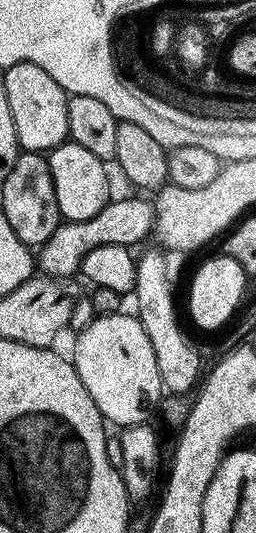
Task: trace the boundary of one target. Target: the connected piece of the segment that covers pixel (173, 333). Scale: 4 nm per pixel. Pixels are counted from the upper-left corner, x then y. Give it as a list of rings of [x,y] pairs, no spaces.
[[[153,249],[146,251],[142,256],[139,255],[136,263],[134,299],[136,298],[136,306],[140,309],[140,323],[146,336],[150,336],[150,344],[158,360],[161,387],[167,393],[169,390],[172,394],[184,394],[188,389],[191,391],[201,377],[200,354],[192,347],[191,340],[184,335],[184,330],[176,319],[176,306],[172,303],[172,292],[168,288],[168,262],[163,258],[165,255],[159,249]]]

